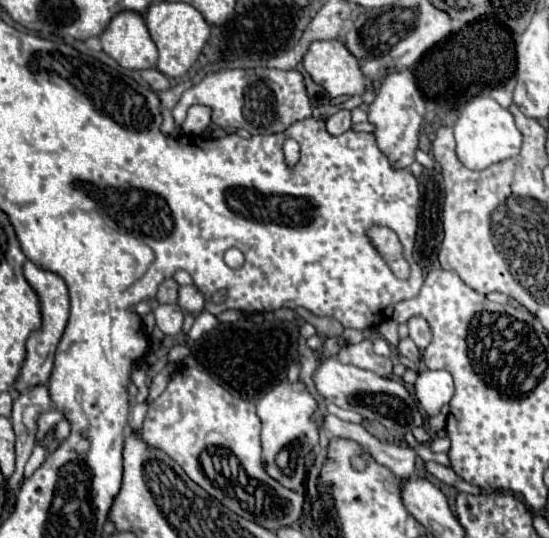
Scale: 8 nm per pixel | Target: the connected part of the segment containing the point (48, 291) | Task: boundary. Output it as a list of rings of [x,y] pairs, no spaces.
[[[32,261],[24,263],[22,273],[24,273],[26,281],[30,283],[30,287],[36,291],[36,295],[40,299],[42,325],[40,325],[40,329],[32,331],[28,341],[26,341],[26,359],[24,359],[24,365],[22,365],[20,379],[16,381],[18,391],[24,391],[24,389],[40,385],[40,383],[48,383],[52,363],[54,363],[54,351],[56,351],[56,345],[58,345],[58,341],[64,333],[64,327],[66,327],[66,321],[68,321],[68,311],[70,311],[68,289],[66,289],[66,283],[58,275],[54,275],[50,271],[44,271],[44,269],[38,269]]]

